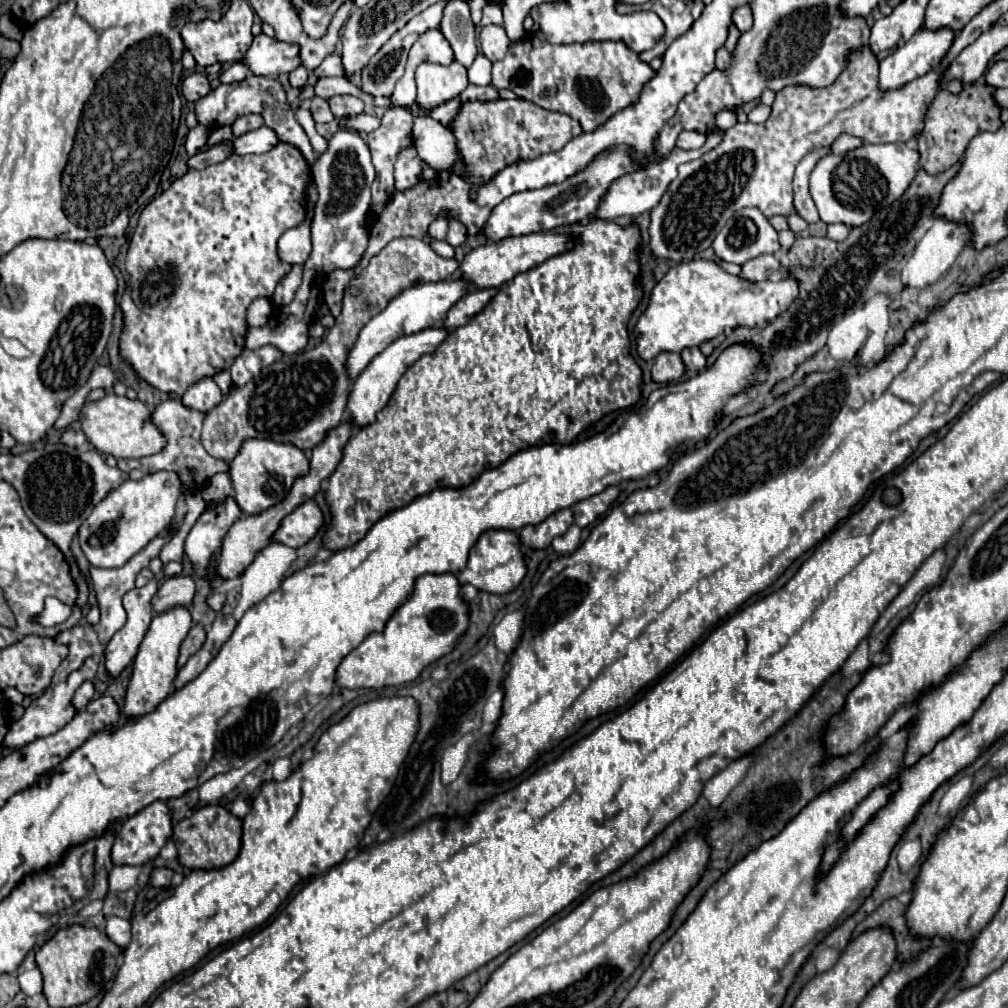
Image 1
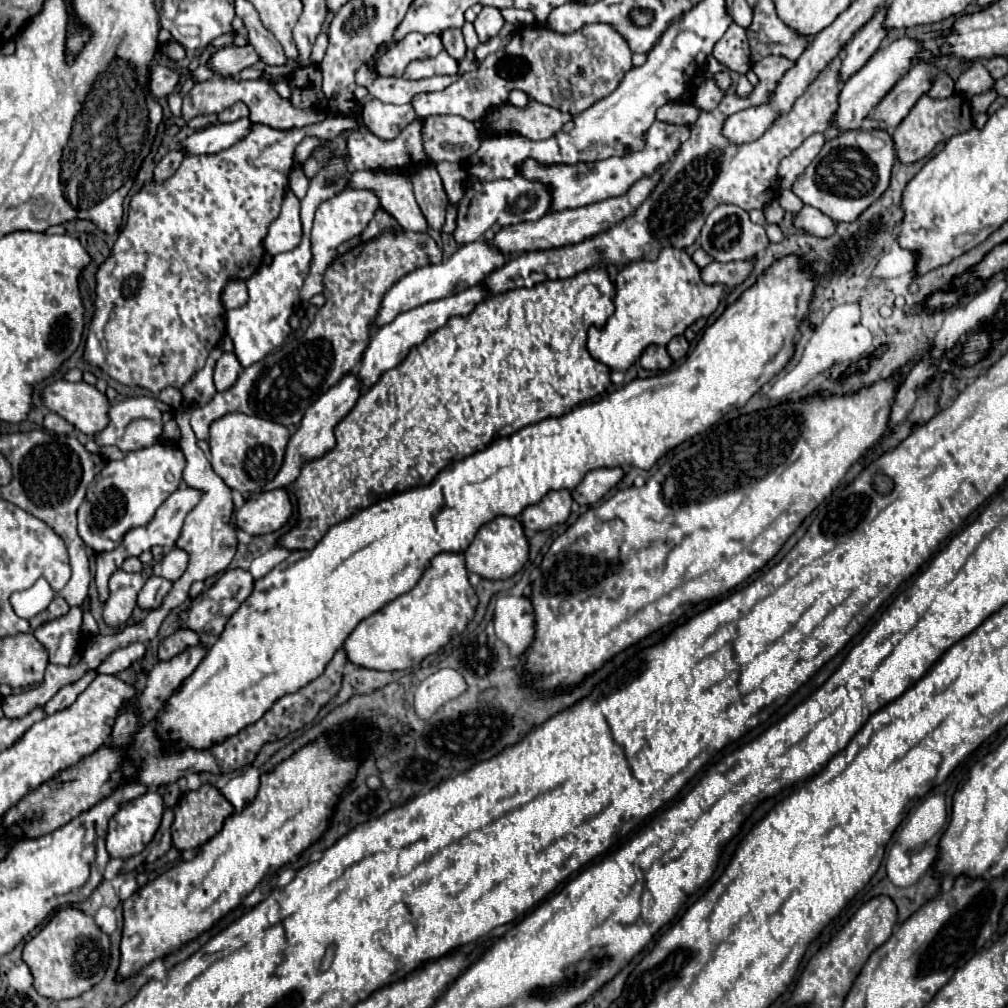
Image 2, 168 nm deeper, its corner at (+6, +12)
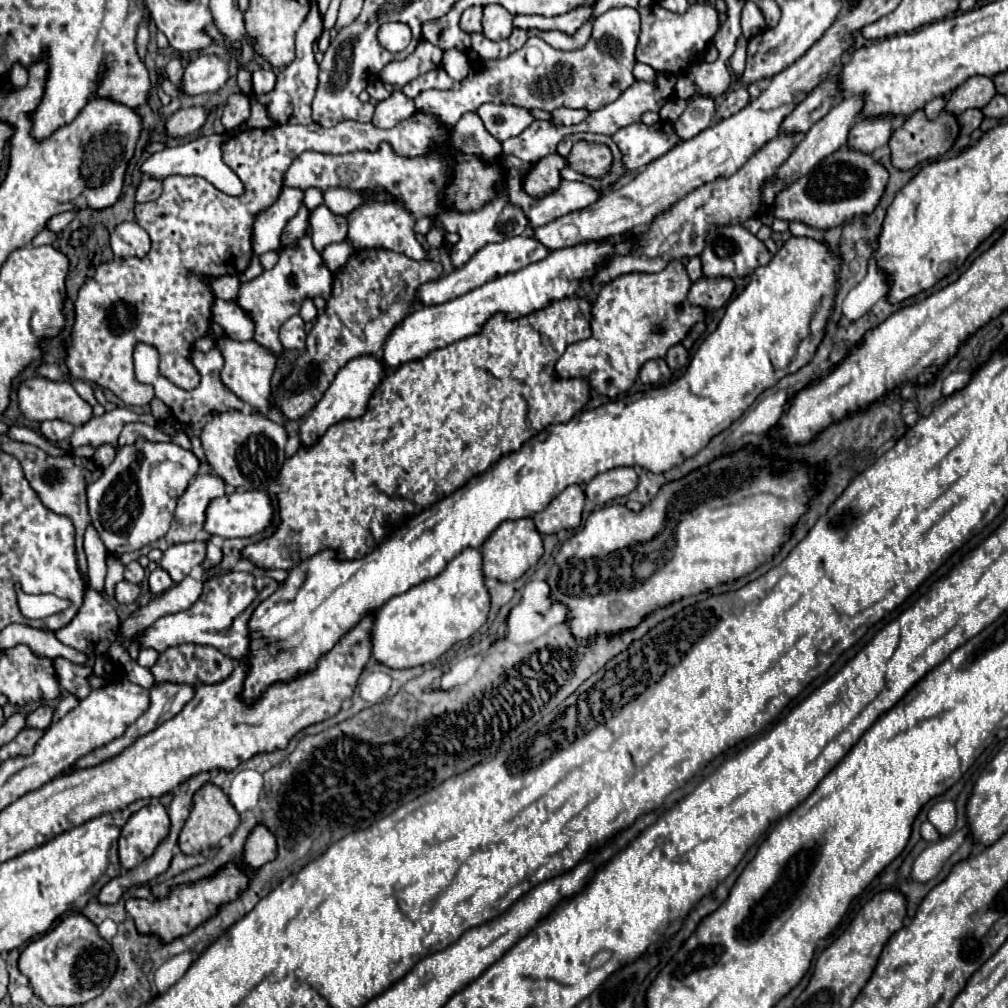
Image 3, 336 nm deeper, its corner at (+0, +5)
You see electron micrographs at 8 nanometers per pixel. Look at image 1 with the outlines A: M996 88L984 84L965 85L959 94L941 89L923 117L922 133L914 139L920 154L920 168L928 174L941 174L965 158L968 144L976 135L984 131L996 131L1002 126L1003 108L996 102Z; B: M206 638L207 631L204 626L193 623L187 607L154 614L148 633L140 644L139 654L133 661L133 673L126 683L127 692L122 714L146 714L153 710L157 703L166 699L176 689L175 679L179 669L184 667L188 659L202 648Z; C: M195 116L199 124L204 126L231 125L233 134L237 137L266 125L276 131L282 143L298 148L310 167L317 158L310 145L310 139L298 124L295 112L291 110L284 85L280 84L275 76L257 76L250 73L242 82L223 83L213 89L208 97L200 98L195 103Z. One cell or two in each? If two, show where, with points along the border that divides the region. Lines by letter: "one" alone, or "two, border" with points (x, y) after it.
A: one
B: two, border (193, 623), (179, 647), (176, 660), (178, 669)
C: two, border (230, 124), (240, 115), (253, 112), (258, 113), (263, 118), (265, 124)

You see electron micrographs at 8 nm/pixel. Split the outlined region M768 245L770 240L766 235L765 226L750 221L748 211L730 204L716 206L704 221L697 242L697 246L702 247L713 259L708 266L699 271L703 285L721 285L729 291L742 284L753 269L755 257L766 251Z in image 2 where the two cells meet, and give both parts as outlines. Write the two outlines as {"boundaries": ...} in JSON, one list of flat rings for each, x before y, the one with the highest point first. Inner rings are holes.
{"boundaries":[[[722,204,716,206,703,223,702,231,699,234,697,246,717,262,733,262,754,260,759,253,768,249,770,240,766,235,765,226,754,224,748,217,748,211,742,210,739,206]],[[754,260,717,262,712,261,708,266,701,268,699,277,703,285,721,285,728,291,742,284,750,275]]]}

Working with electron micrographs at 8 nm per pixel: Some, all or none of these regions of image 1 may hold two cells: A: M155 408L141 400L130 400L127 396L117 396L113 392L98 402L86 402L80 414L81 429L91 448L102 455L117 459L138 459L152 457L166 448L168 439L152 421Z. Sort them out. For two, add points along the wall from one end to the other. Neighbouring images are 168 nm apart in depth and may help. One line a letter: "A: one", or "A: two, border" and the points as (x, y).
A: one

